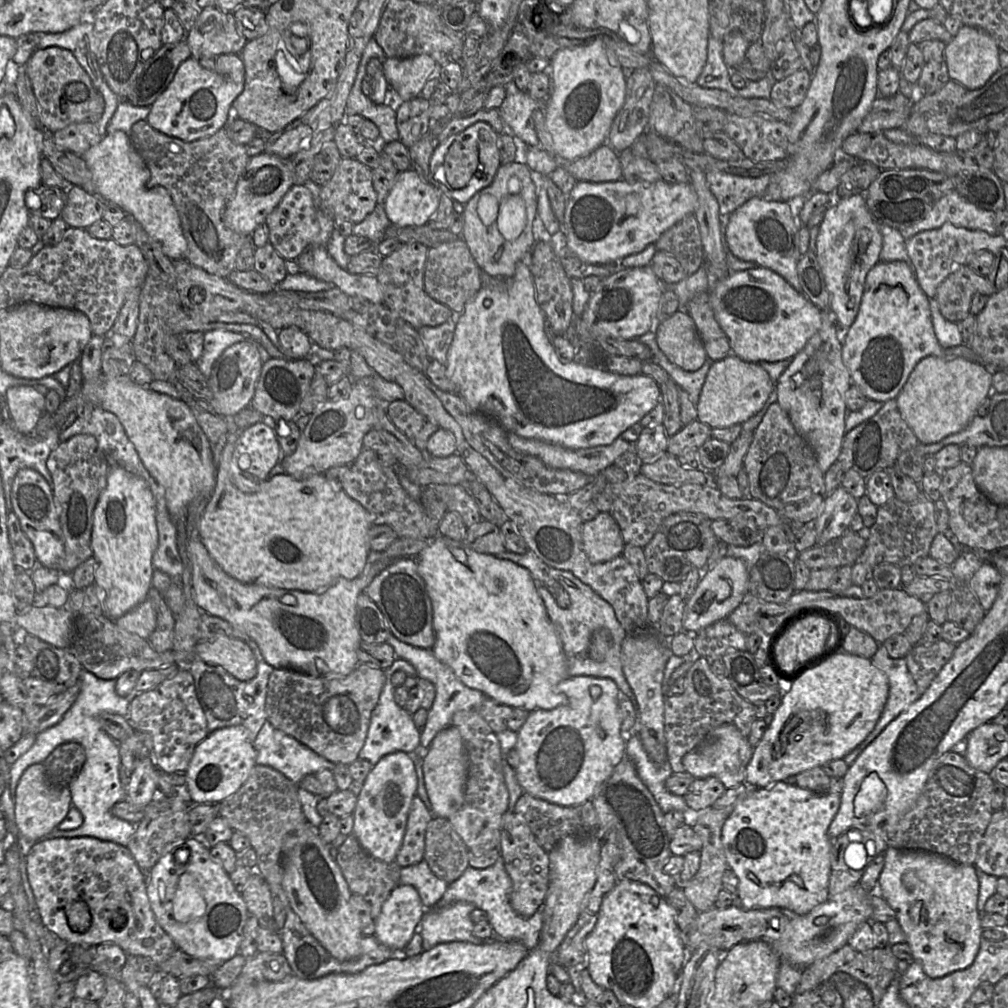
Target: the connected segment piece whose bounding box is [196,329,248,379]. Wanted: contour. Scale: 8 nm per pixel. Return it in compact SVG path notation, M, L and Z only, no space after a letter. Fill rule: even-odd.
M214 329L204 332L204 349L202 356L197 361L197 367L201 373L209 379L216 360L229 346L241 342L248 337L241 333Z

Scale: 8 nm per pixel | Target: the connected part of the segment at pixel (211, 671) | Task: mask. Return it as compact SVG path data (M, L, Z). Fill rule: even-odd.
M248 640L247 644L257 661L257 674L249 681L240 681L221 666L209 665L200 659L195 659L191 664L185 665L181 669L189 670L193 676L196 695L206 716L208 733L225 727L242 725L246 729L248 740L254 743L267 720L267 685L274 668L265 661L258 644L254 640Z

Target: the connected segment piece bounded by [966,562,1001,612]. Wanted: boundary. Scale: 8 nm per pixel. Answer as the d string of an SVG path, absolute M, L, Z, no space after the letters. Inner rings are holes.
M984 562L966 583L985 612L989 611L997 597L1000 581L1001 575L996 567Z

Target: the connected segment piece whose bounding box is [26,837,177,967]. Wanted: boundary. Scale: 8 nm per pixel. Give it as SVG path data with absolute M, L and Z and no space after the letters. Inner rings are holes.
M93 837L46 839L38 841L30 849L26 856L26 870L41 921L59 938L91 946L113 942L127 955L148 958L157 967L176 951L177 946L156 920L147 896L146 877L127 847ZM77 899L88 905L92 917L91 926L83 934L74 933L66 917L66 904Z

